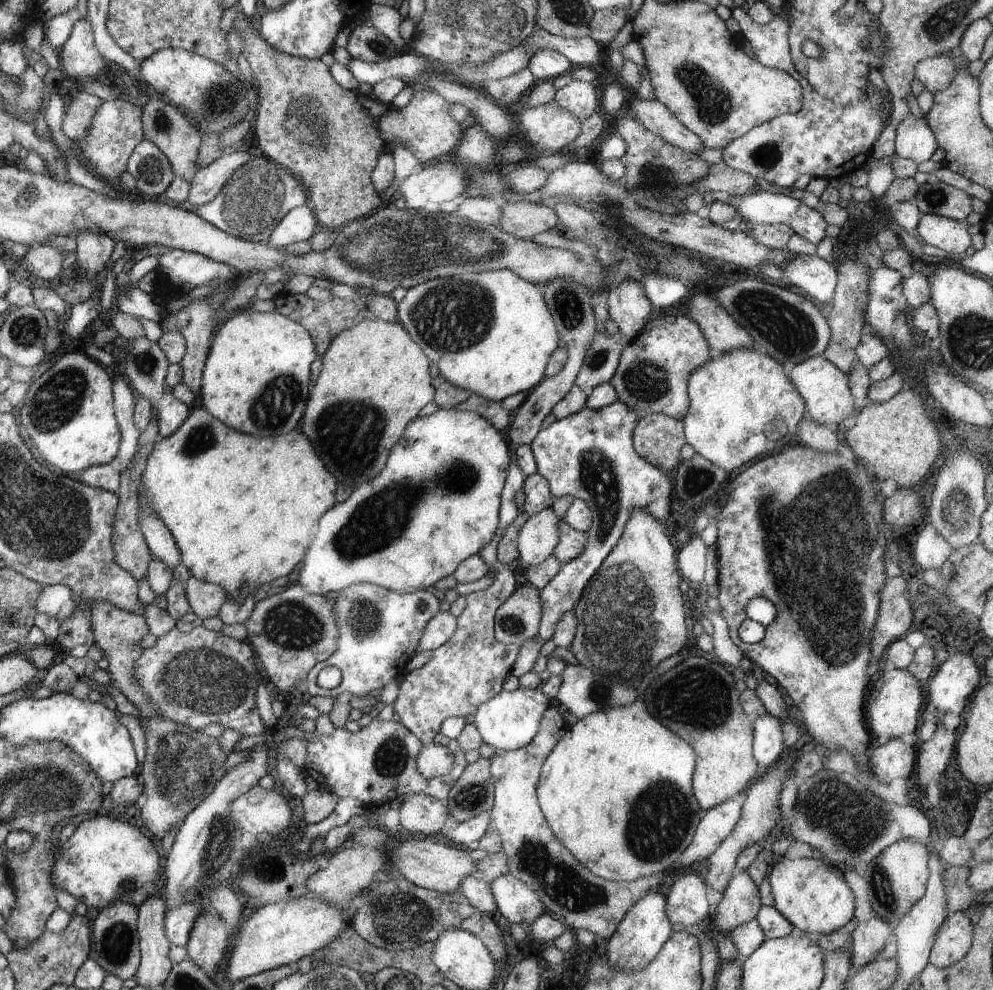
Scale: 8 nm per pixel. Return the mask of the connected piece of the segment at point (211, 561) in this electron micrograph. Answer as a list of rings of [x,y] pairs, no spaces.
[[[195,404],[195,410],[189,412],[189,418],[185,418],[185,422],[181,424],[181,428],[175,430],[175,434],[159,438],[159,442],[155,442],[151,454],[145,460],[145,470],[143,470],[141,480],[143,480],[143,488],[145,488],[145,496],[149,500],[149,506],[159,516],[159,520],[163,520],[163,526],[173,536],[173,540],[177,544],[177,552],[181,556],[181,564],[189,570],[189,576],[195,576],[197,580],[203,580],[207,584],[221,586],[221,590],[229,592],[233,598],[237,598],[243,582],[247,582],[251,590],[267,586],[267,582],[271,582],[279,576],[283,578],[283,576],[291,574],[293,566],[299,564],[301,560],[305,560],[305,552],[309,550],[309,546],[307,546],[309,538],[307,536],[311,534],[311,528],[317,522],[317,518],[323,512],[327,512],[331,506],[335,506],[335,486],[337,486],[335,478],[323,468],[321,460],[311,450],[309,440],[303,434],[289,432],[289,434],[277,436],[277,438],[257,438],[257,436],[239,434],[239,432],[233,432],[229,426],[225,426],[221,420],[213,418],[199,404]]]

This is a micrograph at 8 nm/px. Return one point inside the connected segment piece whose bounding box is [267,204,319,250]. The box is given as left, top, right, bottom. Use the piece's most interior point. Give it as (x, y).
(299, 225)

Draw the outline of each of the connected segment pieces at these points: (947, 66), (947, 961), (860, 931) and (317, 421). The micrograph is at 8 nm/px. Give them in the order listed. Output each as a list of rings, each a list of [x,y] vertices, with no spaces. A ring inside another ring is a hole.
[[[937,56],[937,58],[927,58],[915,64],[915,78],[929,90],[931,94],[937,94],[945,90],[953,78],[957,76],[957,64],[949,56]]]
[[[955,912],[947,916],[935,932],[929,964],[935,968],[955,966],[969,952],[971,938],[973,926],[969,920],[969,912]]]
[[[875,914],[873,918],[857,918],[857,928],[851,936],[851,968],[861,968],[875,962],[881,948],[891,942],[889,926]]]
[[[363,320],[335,336],[321,362],[321,374],[313,384],[313,392],[309,392],[309,404],[305,404],[305,428],[301,428],[301,432],[317,444],[317,452],[321,452],[321,460],[329,464],[329,472],[333,472],[341,484],[349,484],[355,490],[365,484],[365,480],[371,482],[371,478],[379,476],[393,446],[403,438],[405,428],[419,416],[423,406],[435,400],[433,378],[427,370],[431,360],[409,338],[399,322],[387,324],[381,320]]]

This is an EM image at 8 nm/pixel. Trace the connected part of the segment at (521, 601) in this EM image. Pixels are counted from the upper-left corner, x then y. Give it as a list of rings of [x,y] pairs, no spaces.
[[[517,586],[515,592],[497,608],[495,638],[499,644],[517,646],[537,634],[541,622],[541,602],[533,586]]]

